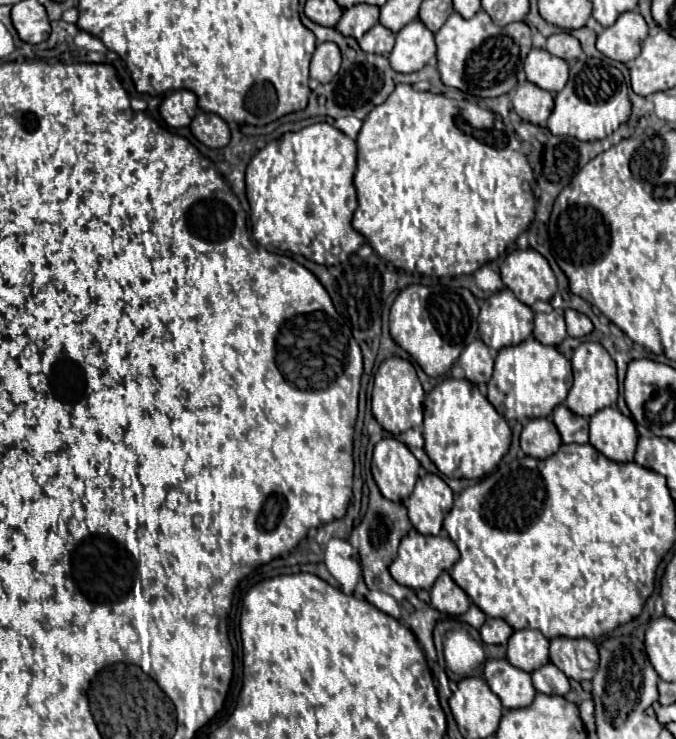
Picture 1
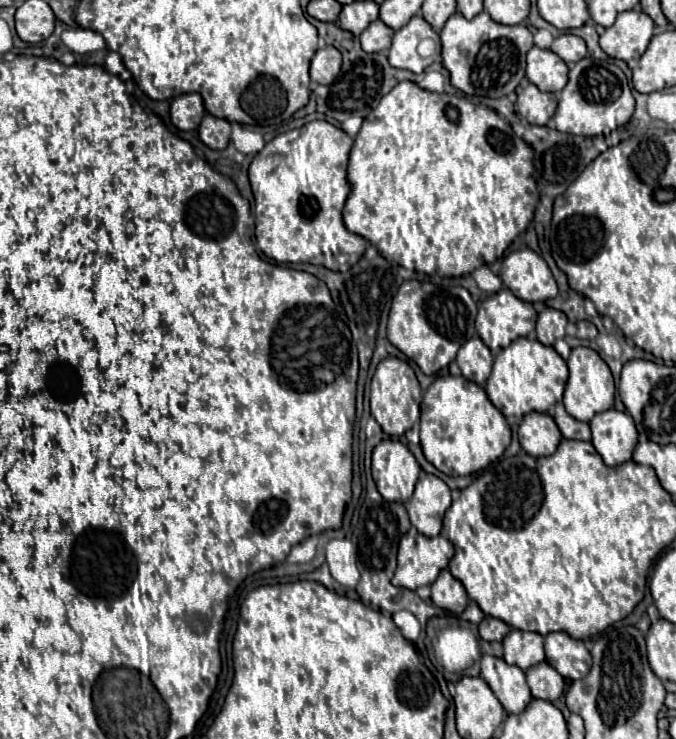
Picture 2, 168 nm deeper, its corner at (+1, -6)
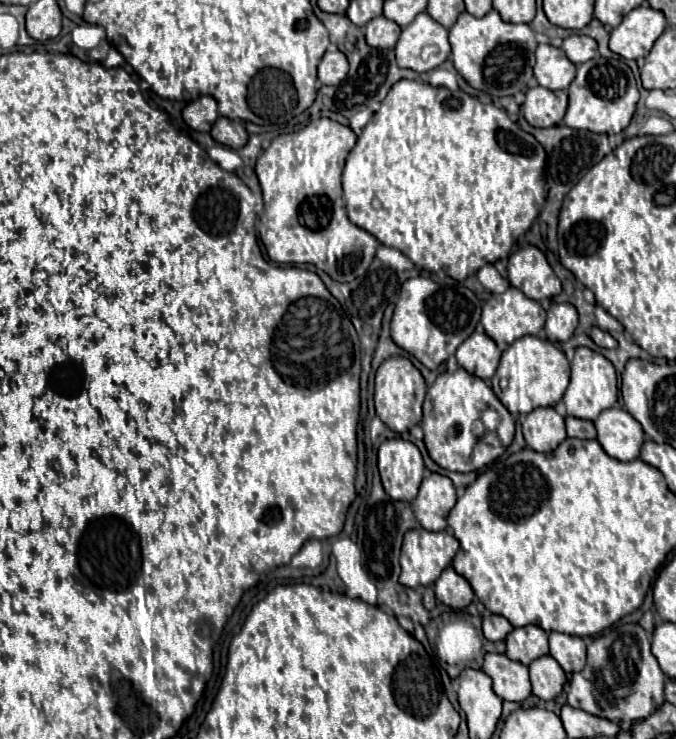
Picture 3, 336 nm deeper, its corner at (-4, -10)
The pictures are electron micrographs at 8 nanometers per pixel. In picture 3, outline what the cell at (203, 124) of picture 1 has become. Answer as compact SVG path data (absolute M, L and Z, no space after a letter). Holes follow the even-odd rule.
M218 117L216 123L212 125L210 135L214 141L230 147L230 149L240 149L248 141L248 133L240 121L232 121L226 117Z

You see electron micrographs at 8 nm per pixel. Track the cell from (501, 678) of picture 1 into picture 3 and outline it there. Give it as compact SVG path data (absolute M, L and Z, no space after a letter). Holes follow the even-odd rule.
M486 653L482 671L492 679L492 689L502 701L524 703L532 695L528 667L508 659L506 655Z

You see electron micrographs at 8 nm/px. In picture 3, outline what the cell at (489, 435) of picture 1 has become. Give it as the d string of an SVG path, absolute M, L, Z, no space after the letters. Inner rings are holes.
M462 367L454 373L442 373L430 385L424 401L424 443L434 463L446 471L470 473L498 459L515 435L515 420L496 399L494 391L480 377L468 375Z

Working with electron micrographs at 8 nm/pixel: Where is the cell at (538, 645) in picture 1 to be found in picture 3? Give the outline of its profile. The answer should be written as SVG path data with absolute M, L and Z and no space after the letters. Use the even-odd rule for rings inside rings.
M518 627L506 637L506 655L512 661L530 665L534 659L548 655L548 635L536 627Z

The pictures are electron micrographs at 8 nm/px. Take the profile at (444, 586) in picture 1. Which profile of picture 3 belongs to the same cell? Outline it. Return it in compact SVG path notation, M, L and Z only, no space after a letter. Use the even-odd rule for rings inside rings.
M446 567L440 579L434 583L436 599L452 609L466 609L474 601L474 591L470 583L458 575L452 567Z

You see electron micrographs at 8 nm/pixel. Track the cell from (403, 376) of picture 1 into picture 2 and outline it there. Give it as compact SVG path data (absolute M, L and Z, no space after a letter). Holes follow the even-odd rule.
M397 357L383 359L371 379L371 415L377 415L377 423L387 435L401 437L419 421L419 403L421 403L421 389L415 377L415 371L407 361Z

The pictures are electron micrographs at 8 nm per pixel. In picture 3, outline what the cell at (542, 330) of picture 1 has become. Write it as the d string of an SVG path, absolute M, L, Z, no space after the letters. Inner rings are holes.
M570 303L552 305L548 309L548 319L544 325L546 339L550 339L552 343L564 343L572 337L576 325L578 325L578 313L574 305Z

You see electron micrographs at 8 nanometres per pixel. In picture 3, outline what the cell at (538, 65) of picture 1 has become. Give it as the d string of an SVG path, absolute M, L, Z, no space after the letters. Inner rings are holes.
M538 45L534 77L538 85L550 91L564 91L576 75L576 65L568 61L562 49L552 45Z

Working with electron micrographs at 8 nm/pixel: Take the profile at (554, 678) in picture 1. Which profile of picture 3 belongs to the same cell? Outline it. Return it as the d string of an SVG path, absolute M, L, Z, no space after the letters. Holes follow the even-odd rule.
M544 655L530 663L530 681L532 681L532 693L536 697L552 701L560 695L566 683L566 673L550 655Z

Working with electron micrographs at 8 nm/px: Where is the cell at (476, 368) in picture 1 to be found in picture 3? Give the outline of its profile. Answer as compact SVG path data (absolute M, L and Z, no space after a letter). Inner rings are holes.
M482 331L472 333L456 351L458 365L470 375L490 379L500 363L500 349Z

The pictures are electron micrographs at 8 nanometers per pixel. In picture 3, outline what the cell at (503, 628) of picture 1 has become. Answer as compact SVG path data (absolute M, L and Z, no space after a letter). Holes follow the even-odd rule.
M488 615L482 621L482 632L488 641L504 641L512 629L510 621L500 615Z

